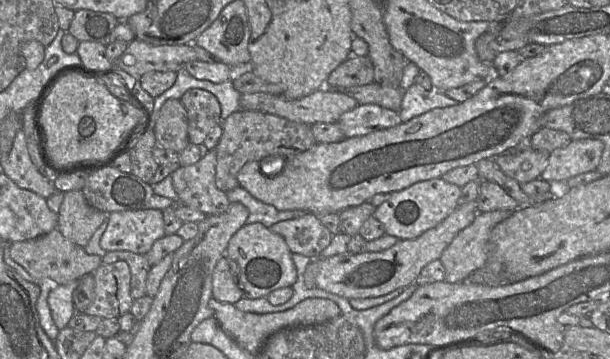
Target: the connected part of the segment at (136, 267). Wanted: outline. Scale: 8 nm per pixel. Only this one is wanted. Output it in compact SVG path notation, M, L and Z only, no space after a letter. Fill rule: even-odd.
M108 251L102 257L102 264L112 264L117 261L124 261L130 268L131 296L134 300L146 295L146 281L152 266L145 255L136 254L130 251Z

